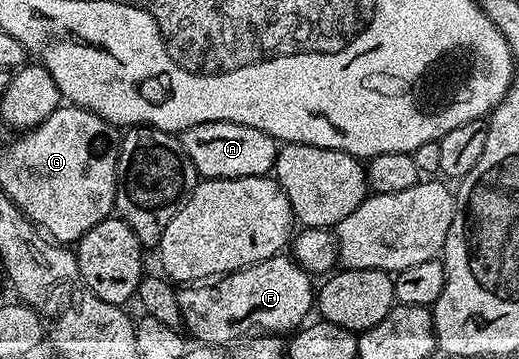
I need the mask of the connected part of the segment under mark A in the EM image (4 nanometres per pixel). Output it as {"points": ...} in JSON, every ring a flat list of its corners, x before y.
{"points":[[206,122,182,131,183,151,195,166,200,179,208,178,261,178,275,168,276,139,263,130,236,122]]}

